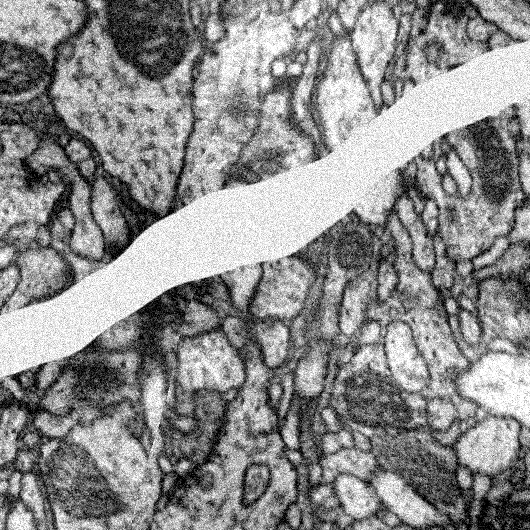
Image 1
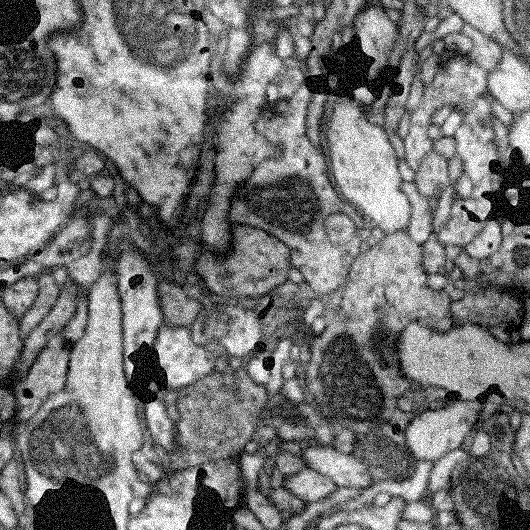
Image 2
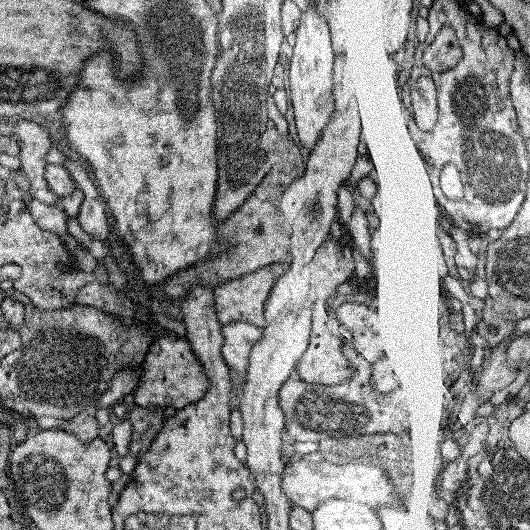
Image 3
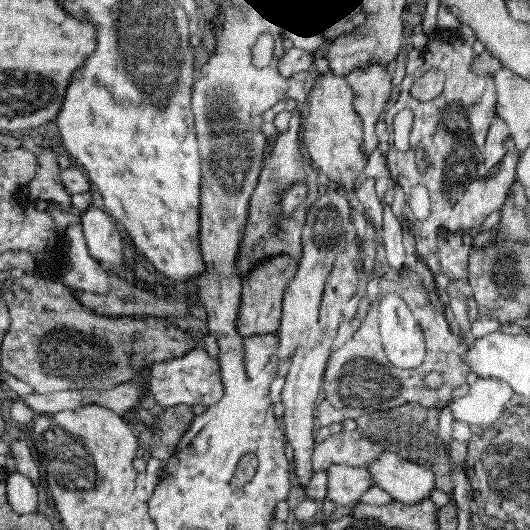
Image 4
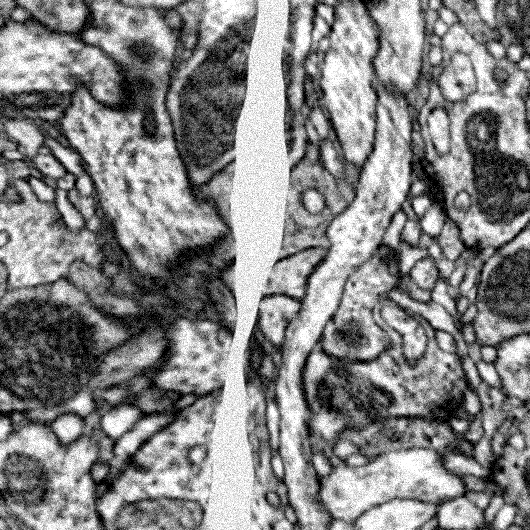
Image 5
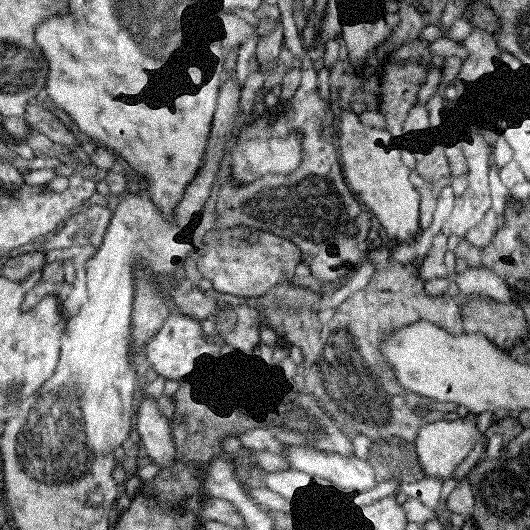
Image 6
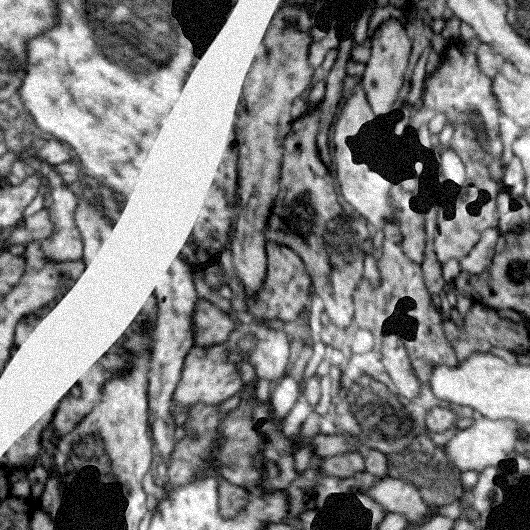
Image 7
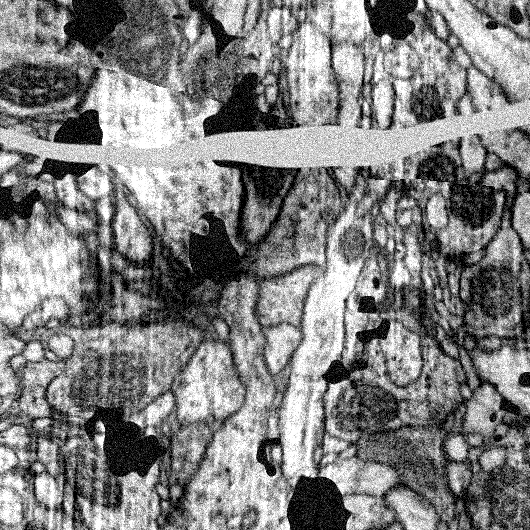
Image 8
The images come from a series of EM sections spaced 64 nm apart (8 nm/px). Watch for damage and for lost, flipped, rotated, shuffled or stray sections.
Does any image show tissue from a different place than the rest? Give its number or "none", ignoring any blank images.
none

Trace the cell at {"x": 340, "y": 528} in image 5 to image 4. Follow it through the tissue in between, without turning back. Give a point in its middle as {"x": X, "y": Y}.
{"x": 318, "y": 488}

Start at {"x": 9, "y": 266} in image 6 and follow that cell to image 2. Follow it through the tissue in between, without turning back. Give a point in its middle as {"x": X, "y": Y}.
{"x": 19, "y": 297}

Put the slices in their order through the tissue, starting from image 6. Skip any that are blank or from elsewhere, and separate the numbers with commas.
6, 2, 7, 1, 4, 8, 3, 5

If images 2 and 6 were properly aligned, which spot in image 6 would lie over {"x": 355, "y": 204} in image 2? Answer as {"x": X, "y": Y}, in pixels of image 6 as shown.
{"x": 366, "y": 202}

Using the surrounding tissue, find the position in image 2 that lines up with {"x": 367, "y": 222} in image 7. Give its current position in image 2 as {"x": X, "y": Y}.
{"x": 367, "y": 215}

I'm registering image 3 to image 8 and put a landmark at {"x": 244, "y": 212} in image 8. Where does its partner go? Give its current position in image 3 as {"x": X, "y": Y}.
{"x": 210, "y": 202}

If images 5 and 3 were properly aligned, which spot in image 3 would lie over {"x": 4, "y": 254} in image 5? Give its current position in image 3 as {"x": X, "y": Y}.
{"x": 16, "y": 287}

